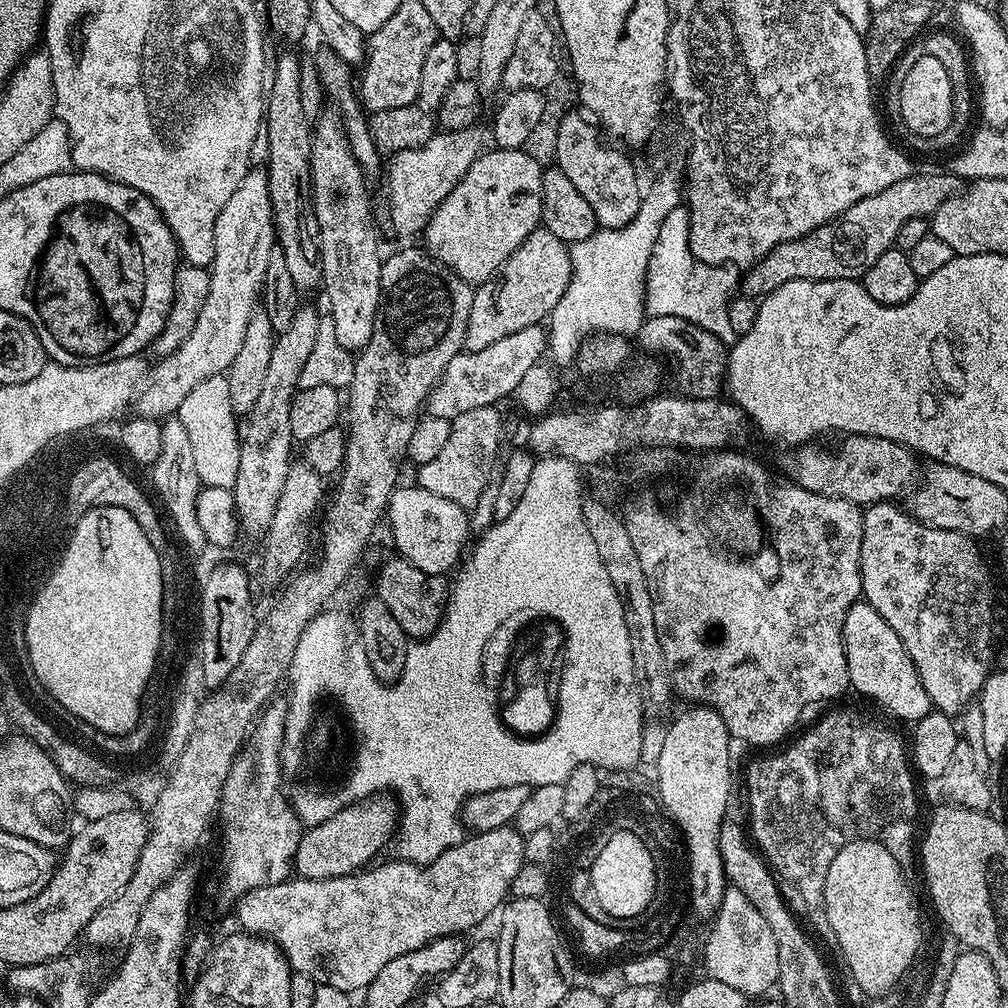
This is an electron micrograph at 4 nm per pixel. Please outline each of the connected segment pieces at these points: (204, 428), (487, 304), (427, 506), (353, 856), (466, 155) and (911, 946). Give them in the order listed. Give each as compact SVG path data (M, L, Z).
M223 375L203 380L182 402L178 417L186 428L194 453L195 469L203 487L234 486L234 478L238 478L238 450L240 449L240 433L238 417L231 410L230 386Z
M542 226L534 229L526 240L510 254L510 258L506 258L506 262L500 267L495 277L479 285L473 291L470 318L466 322L464 334L464 348L470 352L486 350L486 346L491 346L492 343L510 334L518 334L518 330L526 330L526 326L543 325L551 317L554 306L558 306L562 294L566 294L566 286L572 281L572 263L568 257L568 250L569 245L554 238L550 230Z
M419 486L411 487L397 487L388 497L386 524L392 527L395 551L418 566L418 570L444 576L448 571L451 573L465 555L464 543L470 537L469 513L458 506L458 502L450 502L450 498L438 498L438 494L430 494L430 490L422 490Z
M376 794L371 798L353 802L341 807L340 811L333 816L329 816L327 820L321 820L305 827L300 833L298 850L294 859L295 875L302 880L321 880L322 878L334 878L335 876L350 876L353 872L361 871L365 866L371 865L377 859L375 856L383 848L384 843L387 840L389 843L393 839L398 828L397 801L392 798L387 800L384 796L387 795Z
M475 127L457 132L437 131L422 146L402 150L391 157L388 164L388 220L400 236L423 233L424 225L434 210L458 186L476 157L482 151L480 136Z
M853 840L838 854L834 854L834 862L830 862L826 871L826 886L822 915L828 919L828 928L840 947L843 962L852 964L852 971L864 988L877 992L892 984L892 980L903 971L905 964L911 960L915 952L917 925L916 912L913 911L912 900L909 900L907 888L899 873L900 863L882 846L878 840Z

